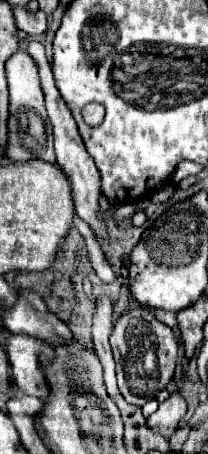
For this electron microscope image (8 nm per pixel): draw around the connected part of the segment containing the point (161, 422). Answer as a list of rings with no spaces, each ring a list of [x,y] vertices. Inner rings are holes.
[[[173,393],[167,401],[159,405],[159,409],[147,419],[147,425],[155,431],[159,431],[165,437],[171,437],[171,433],[177,429],[181,417],[187,413],[187,403],[181,397],[181,393]]]

